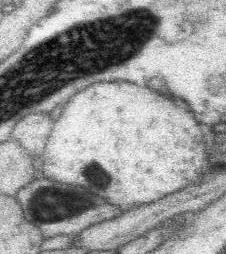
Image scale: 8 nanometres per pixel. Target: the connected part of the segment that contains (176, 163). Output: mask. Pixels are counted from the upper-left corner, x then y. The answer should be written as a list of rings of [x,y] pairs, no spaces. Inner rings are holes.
[[[126,81],[96,83],[76,93],[64,105],[62,115],[53,122],[39,170],[52,181],[84,188],[104,198],[109,205],[128,210],[159,200],[196,182],[207,169],[202,138],[200,124],[184,101],[172,101],[170,97]]]

